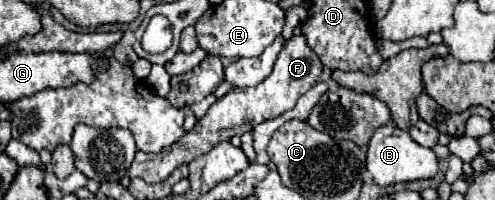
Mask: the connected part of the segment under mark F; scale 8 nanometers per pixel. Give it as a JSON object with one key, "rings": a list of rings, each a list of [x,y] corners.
{"rings":[[[305,35],[293,37],[291,41],[285,43],[281,53],[277,55],[273,71],[263,83],[259,83],[257,87],[243,87],[243,89],[237,87],[237,89],[229,91],[227,95],[223,95],[221,99],[217,99],[211,105],[211,109],[205,113],[205,117],[197,121],[195,129],[185,133],[181,137],[181,143],[175,143],[173,147],[167,147],[165,151],[161,151],[161,155],[149,155],[149,153],[137,151],[135,161],[133,161],[131,169],[129,169],[129,177],[131,179],[141,177],[147,183],[159,183],[165,177],[169,177],[173,173],[173,169],[177,169],[179,165],[191,163],[195,157],[211,151],[217,143],[221,143],[221,141],[229,139],[231,135],[235,135],[237,127],[239,129],[243,127],[241,133],[245,133],[245,131],[251,131],[255,125],[259,125],[259,123],[263,123],[267,119],[275,119],[275,117],[283,115],[285,111],[293,109],[297,99],[317,83],[321,71],[323,71],[323,63],[315,55],[315,51],[309,49]]]}

